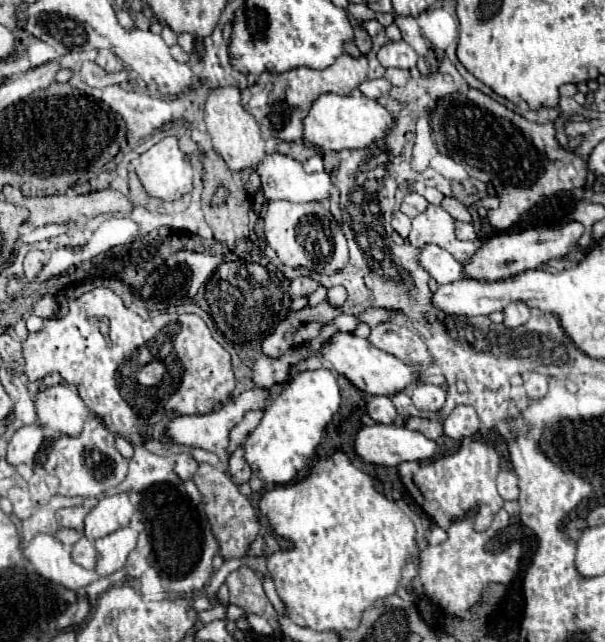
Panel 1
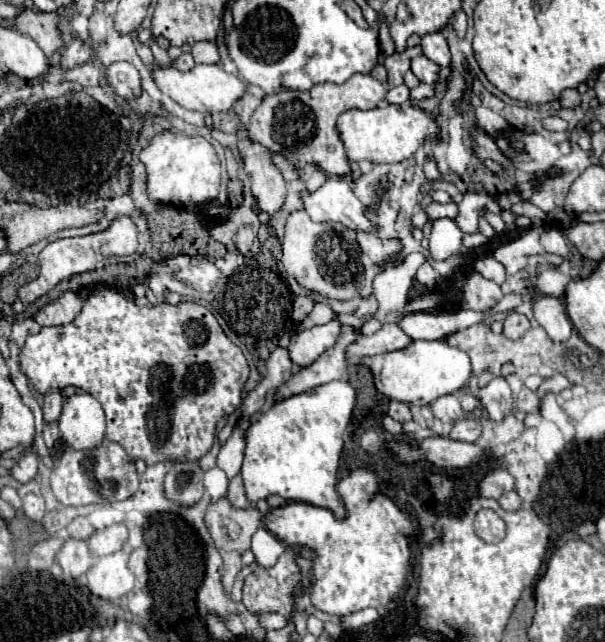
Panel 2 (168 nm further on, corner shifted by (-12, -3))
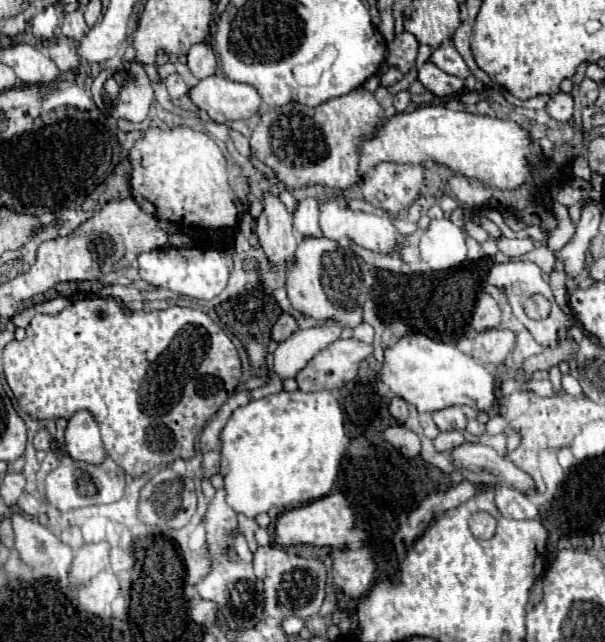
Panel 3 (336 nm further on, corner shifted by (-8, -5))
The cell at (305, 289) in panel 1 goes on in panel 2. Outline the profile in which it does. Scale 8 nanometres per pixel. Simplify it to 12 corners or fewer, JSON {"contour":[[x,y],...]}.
{"contour":[[296,297],[292,321],[298,325],[314,303],[310,297]]}

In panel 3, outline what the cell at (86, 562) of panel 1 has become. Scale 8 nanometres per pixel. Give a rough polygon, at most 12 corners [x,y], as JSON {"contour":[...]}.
{"contour":[[12,515],[24,563],[48,577],[68,577],[74,551],[38,521]]}

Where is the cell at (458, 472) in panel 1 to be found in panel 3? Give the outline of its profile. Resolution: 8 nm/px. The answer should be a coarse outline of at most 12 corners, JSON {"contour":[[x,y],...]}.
{"contour":[[496,487],[496,507],[504,517],[536,519],[528,495]]}

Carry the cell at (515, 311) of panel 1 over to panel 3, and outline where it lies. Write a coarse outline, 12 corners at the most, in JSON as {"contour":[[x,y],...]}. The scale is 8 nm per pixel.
{"contour":[[490,329],[472,339],[474,357],[502,365],[516,343],[512,329]]}

